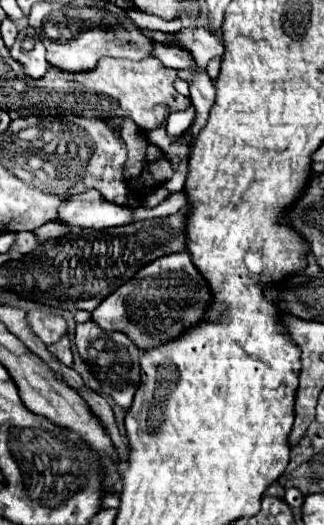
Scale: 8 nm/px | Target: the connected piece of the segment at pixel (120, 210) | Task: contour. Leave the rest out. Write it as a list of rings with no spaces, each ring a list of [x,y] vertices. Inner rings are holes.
[[[87,190],[83,194],[75,194],[67,198],[59,210],[57,220],[69,228],[93,228],[105,230],[113,226],[121,226],[131,222],[133,210],[127,206],[115,206],[107,202],[97,190]]]

